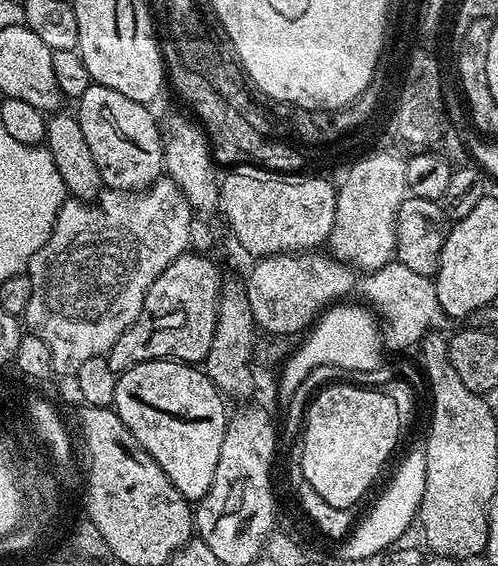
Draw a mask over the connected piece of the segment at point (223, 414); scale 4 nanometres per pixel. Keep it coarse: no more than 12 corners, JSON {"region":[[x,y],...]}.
{"region":[[198,365],[119,374],[113,409],[173,488],[209,492],[229,417]]}

